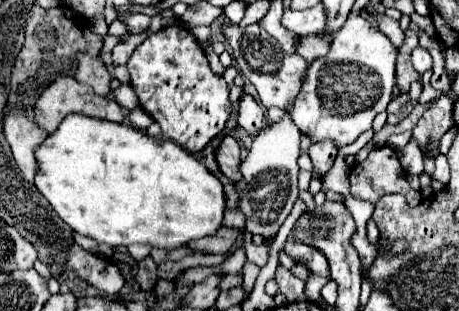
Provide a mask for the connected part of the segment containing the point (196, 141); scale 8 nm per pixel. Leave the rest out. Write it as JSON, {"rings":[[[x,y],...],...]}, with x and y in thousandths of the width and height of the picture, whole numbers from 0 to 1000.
{"rings":[[[392,77],[353,90],[336,109],[327,109],[283,180],[279,225],[288,244],[288,283],[305,322],[305,341],[353,405],[353,437],[366,450],[379,450],[410,489],[436,489],[475,424],[484,424],[505,334],[497,328],[497,277],[492,257],[462,238],[449,174],[427,135],[427,122]]]}

